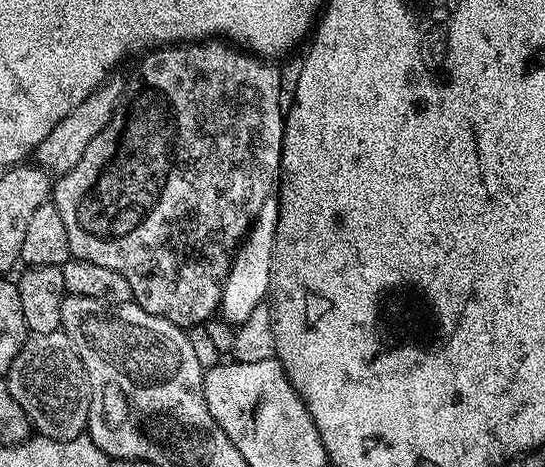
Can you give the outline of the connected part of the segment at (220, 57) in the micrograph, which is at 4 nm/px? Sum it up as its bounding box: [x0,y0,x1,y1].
[52,39,284,331]

